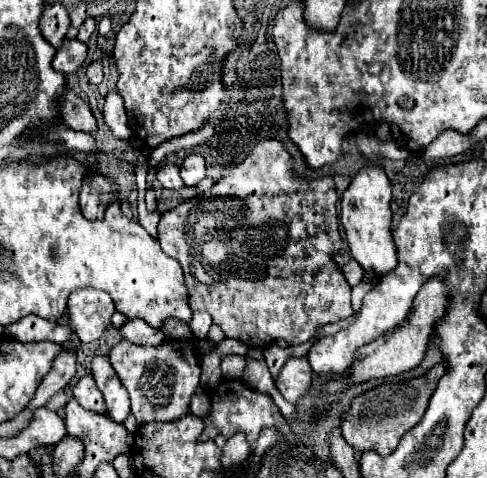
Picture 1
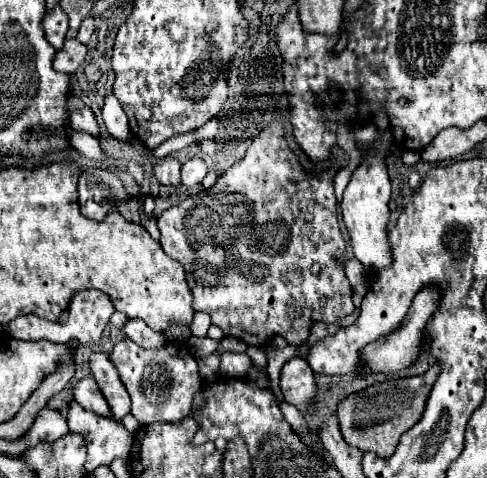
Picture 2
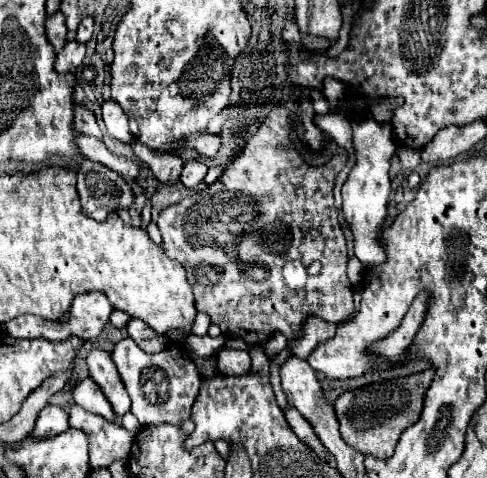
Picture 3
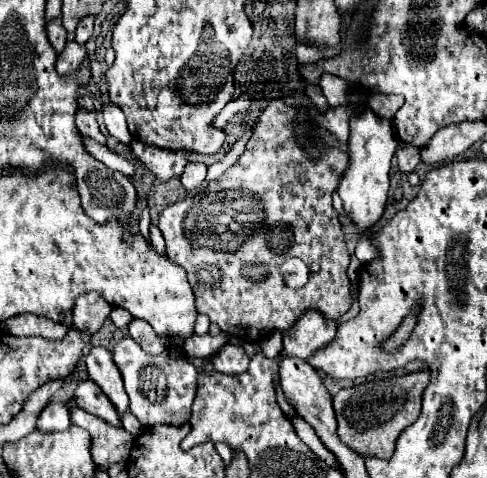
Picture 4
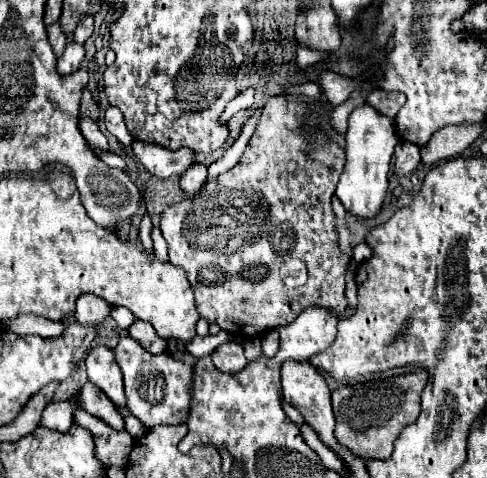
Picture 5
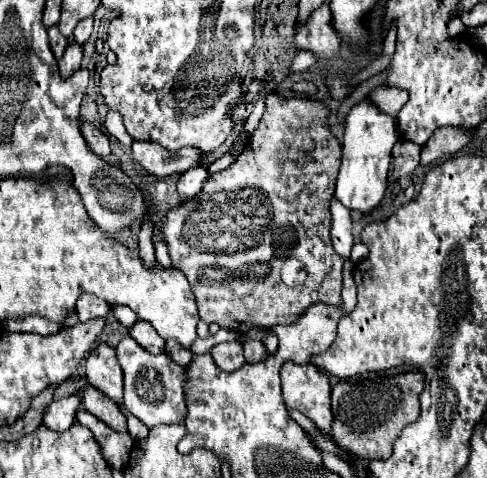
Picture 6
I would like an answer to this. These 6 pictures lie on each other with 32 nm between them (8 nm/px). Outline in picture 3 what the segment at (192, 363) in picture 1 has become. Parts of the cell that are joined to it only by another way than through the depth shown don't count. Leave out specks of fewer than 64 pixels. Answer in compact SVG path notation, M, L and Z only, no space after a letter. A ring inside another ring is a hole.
M132 338L120 340L112 350L112 360L122 374L122 382L132 398L132 414L140 420L140 424L182 424L190 418L192 404L200 390L200 378L194 360L190 358L186 348L170 344L164 348L164 352L148 354L138 348L138 344ZM152 374L154 374L154 390L152 390ZM156 400L156 402L154 402ZM178 400L178 410L176 410Z

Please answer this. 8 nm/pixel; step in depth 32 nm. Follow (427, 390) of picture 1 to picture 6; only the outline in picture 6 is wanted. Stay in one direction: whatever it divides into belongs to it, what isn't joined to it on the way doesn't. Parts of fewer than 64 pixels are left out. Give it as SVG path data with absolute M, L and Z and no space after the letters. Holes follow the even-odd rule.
M406 372L390 378L380 378L380 380L364 380L364 382L340 382L332 388L332 414L334 414L334 424L332 424L332 438L334 442L350 454L354 454L360 460L384 460L392 454L392 444L400 436L402 428L416 422L420 416L420 402L418 396L424 388L424 374L422 372Z

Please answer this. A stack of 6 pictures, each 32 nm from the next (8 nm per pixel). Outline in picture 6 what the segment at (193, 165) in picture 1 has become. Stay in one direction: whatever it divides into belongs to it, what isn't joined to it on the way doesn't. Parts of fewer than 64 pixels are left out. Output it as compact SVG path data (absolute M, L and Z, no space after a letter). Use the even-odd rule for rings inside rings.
M202 164L186 170L186 172L180 176L180 180L178 180L178 194L180 194L184 200L196 196L196 194L200 192L200 188L204 186L206 176L208 176L208 172L206 172L206 168L204 168Z

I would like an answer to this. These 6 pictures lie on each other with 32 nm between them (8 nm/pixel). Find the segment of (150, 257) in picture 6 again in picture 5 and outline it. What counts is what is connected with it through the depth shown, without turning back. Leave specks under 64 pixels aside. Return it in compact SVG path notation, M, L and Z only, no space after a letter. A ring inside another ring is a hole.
M144 212L144 214L142 214L142 220L140 220L140 240L142 240L142 244L144 244L144 248L146 248L148 254L152 252L152 238L150 238L150 232L152 232L150 214Z

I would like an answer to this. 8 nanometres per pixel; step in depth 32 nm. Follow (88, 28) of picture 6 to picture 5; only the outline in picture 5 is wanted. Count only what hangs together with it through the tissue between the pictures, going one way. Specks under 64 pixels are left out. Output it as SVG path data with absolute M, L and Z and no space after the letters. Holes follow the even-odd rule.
M86 16L86 18L78 24L78 28L76 28L76 32L74 32L74 40L76 40L78 44L84 44L84 42L92 36L92 30L94 30L94 18L92 18L92 16Z

